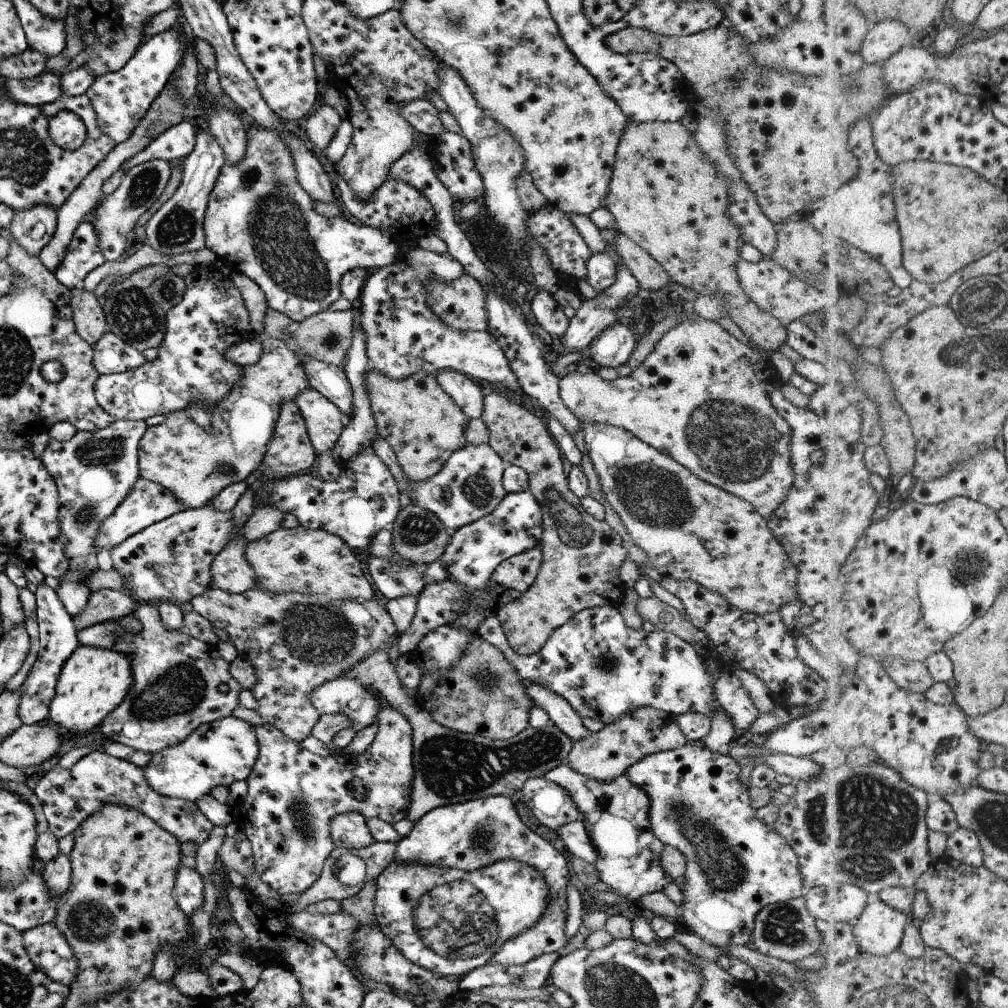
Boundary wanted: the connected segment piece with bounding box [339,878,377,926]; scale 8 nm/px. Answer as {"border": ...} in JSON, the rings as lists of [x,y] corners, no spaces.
{"border":[[[375,879],[365,882],[357,893],[349,898],[340,900],[340,912],[346,912],[352,916],[359,924],[369,924],[369,926],[376,926],[377,920],[373,914],[373,896],[375,893],[376,884]]]}

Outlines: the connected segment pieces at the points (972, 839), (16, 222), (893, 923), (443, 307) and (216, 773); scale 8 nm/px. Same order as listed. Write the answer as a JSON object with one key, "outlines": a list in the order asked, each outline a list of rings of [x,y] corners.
{"outlines":[[[[960,827],[953,836],[948,836],[946,858],[981,867],[985,864],[985,850],[973,830]]],[[[45,205],[26,211],[14,211],[8,226],[11,239],[30,257],[37,257],[39,251],[54,235],[56,212]]],[[[877,897],[871,899],[865,912],[855,921],[853,931],[861,951],[890,956],[902,946],[910,923],[907,914]]],[[[461,274],[449,284],[443,284],[439,280],[431,280],[425,284],[425,302],[429,310],[439,318],[441,324],[447,324],[455,330],[487,331],[487,314],[485,312],[485,294],[482,286],[475,278],[467,274]]],[[[231,715],[200,724],[183,742],[155,752],[151,760],[141,766],[147,786],[167,798],[197,802],[215,786],[228,787],[232,782],[245,781],[257,758],[257,738],[250,726]]]]}

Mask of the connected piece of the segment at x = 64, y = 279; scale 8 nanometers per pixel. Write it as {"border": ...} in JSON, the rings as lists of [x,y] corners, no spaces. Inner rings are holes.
{"border":[[[82,220],[77,228],[72,230],[69,242],[65,247],[64,258],[54,268],[53,276],[69,290],[79,287],[81,282],[93,268],[104,262],[104,256],[99,252],[98,240],[92,224]]]}

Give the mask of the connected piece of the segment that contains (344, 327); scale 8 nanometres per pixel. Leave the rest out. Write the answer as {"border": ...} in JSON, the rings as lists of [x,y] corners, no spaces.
{"border":[[[327,310],[314,314],[294,325],[290,333],[292,334],[292,349],[298,349],[303,355],[307,355],[310,359],[321,361],[327,365],[341,366],[352,337],[350,310]]]}

